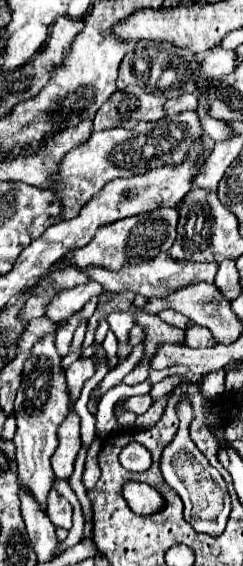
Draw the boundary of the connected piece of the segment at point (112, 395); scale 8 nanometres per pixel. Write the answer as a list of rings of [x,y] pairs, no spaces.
[[[146,380],[146,382],[142,382],[142,384],[136,384],[136,386],[128,386],[128,384],[118,384],[118,386],[114,386],[114,388],[110,388],[104,396],[102,396],[102,400],[100,400],[100,404],[98,404],[98,412],[96,412],[96,430],[98,430],[98,434],[104,438],[104,436],[108,436],[108,434],[112,434],[112,432],[116,432],[120,426],[116,424],[116,416],[114,416],[114,406],[116,406],[116,402],[118,400],[122,400],[122,398],[126,398],[126,396],[132,396],[132,394],[148,394],[150,392],[150,382]]]

